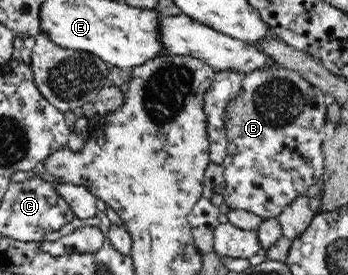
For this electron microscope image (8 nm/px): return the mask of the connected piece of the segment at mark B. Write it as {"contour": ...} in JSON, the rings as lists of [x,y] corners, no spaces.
{"contour":[[[279,66],[275,69],[265,69],[265,71],[251,72],[244,77],[240,93],[229,101],[225,113],[225,130],[226,130],[226,158],[222,161],[224,181],[226,190],[222,193],[224,202],[229,209],[242,209],[243,211],[251,211],[255,215],[259,215],[262,219],[276,218],[293,200],[299,196],[305,196],[305,191],[319,183],[320,178],[324,174],[324,141],[325,123],[327,117],[325,116],[327,103],[325,103],[325,93],[319,88],[313,87],[305,79],[301,78],[299,73],[295,73],[285,67]]]}

